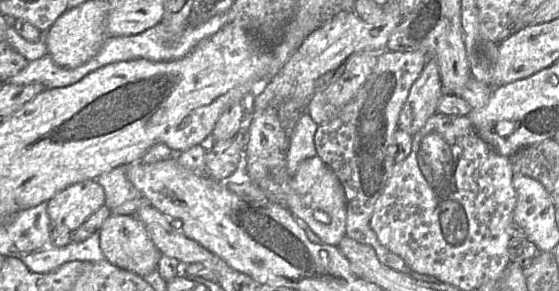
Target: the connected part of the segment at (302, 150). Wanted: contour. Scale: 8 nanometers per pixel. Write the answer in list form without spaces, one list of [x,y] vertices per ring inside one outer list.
[[[302,113],[290,133],[290,141],[286,156],[287,169],[292,176],[298,165],[309,158],[317,156],[314,135],[318,125],[307,113]]]

